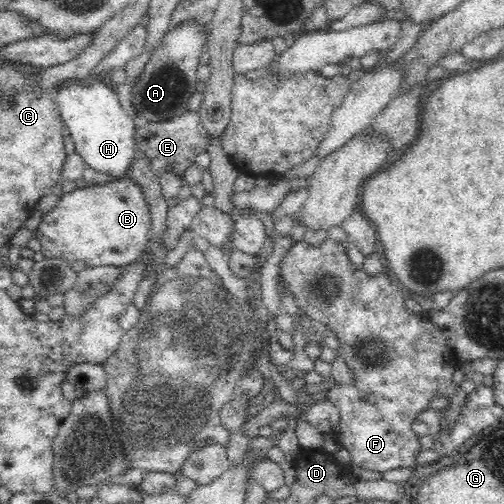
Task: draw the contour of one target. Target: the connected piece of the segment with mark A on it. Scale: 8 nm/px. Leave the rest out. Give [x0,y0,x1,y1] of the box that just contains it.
[132,20,208,128]

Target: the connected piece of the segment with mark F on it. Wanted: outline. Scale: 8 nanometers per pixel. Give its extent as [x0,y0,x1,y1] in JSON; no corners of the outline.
[279,237,467,473]

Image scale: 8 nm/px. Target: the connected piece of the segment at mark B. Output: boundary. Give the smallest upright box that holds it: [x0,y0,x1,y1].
[32,178,151,273]

